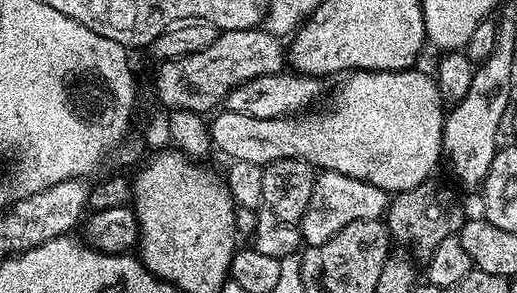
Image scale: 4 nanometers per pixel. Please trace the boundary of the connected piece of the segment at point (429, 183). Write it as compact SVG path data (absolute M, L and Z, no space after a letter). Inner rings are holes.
M429 177L414 185L414 189L395 192L386 212L389 236L421 257L431 255L434 249L438 249L441 241L446 241L446 237L459 235L460 228L466 222L466 214L464 215L459 197L446 184L435 183L434 180L435 178Z

